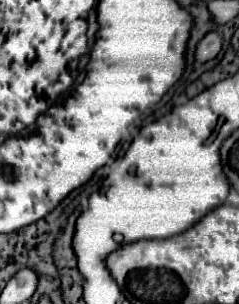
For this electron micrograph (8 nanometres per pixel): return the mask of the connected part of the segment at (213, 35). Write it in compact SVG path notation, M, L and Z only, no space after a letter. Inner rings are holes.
M210 32L196 48L196 60L208 62L214 60L222 52L222 36L218 32Z

